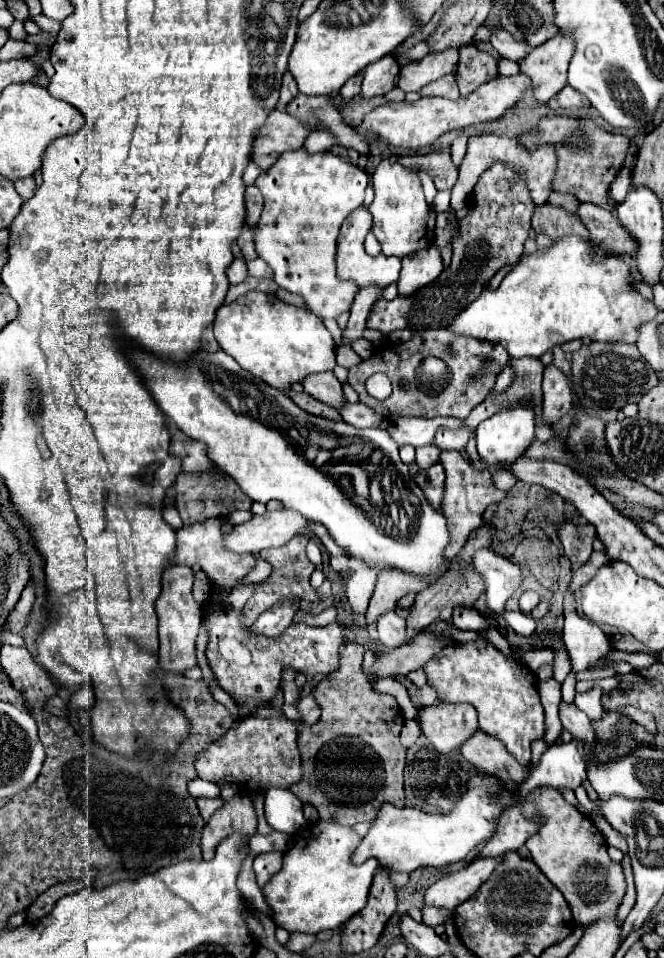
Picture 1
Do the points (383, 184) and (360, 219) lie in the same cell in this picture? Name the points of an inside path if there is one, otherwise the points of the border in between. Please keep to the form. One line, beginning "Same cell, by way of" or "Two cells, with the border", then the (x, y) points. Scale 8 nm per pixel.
Two cells, with the border (370, 185), (373, 187), (375, 193), (374, 200), (372, 201), (372, 204), (369, 206), (369, 210), (372, 214), (373, 219), (370, 231)

